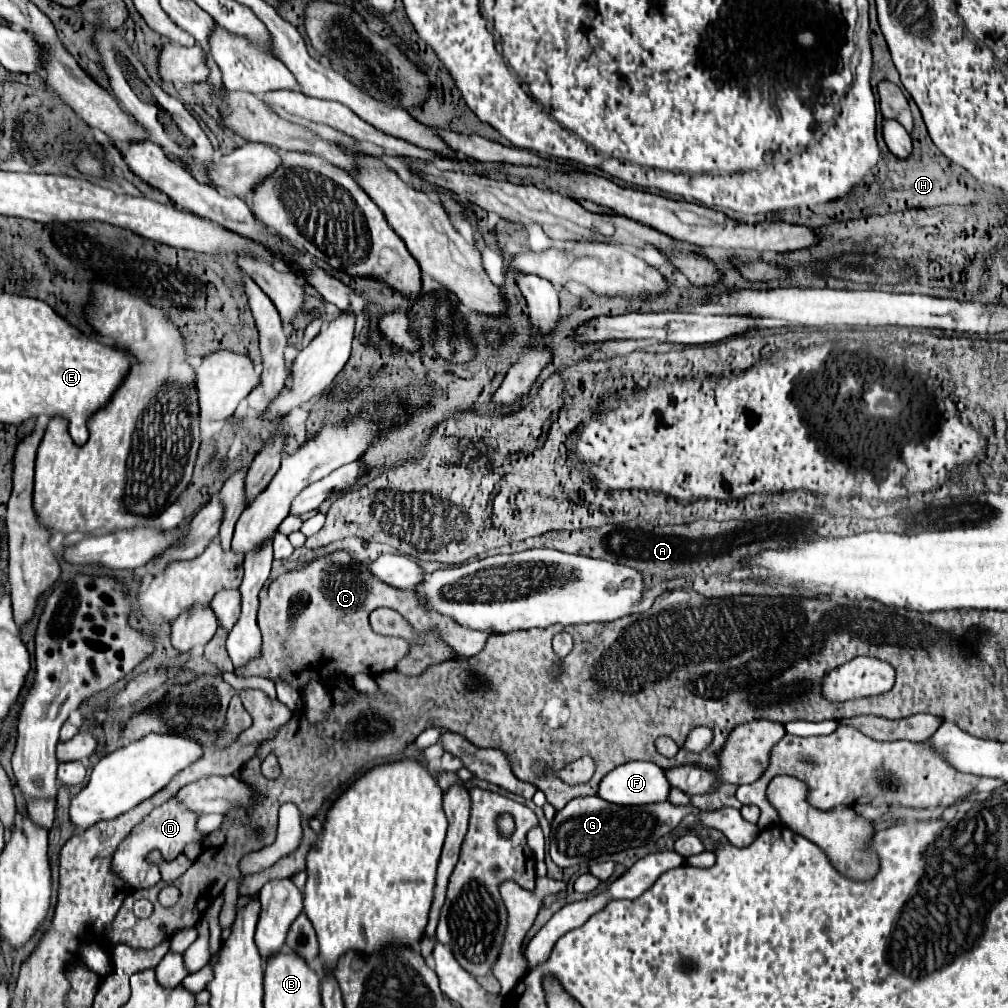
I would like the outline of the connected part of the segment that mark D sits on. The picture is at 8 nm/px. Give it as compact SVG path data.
M174 799L164 803L162 807L154 809L142 823L138 823L124 837L122 845L118 845L118 849L114 853L114 861L112 861L114 873L118 873L118 877L128 881L128 885L134 887L134 889L148 889L148 887L156 885L160 881L160 871L158 871L156 865L146 861L146 855L150 851L158 849L166 861L172 861L184 851L184 847L188 843L192 843L192 841L202 843L202 833L196 831L196 821L198 821L198 815L188 811L188 809L184 809Z

